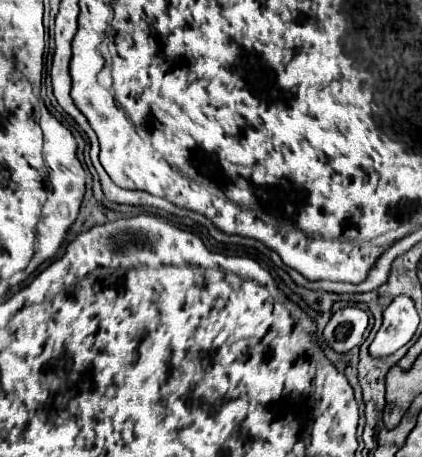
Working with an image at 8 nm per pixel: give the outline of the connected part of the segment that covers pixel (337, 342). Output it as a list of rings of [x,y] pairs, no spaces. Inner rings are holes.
[[[343,307],[335,311],[323,331],[329,347],[337,353],[347,353],[349,349],[361,345],[367,319],[367,313],[359,307]]]

